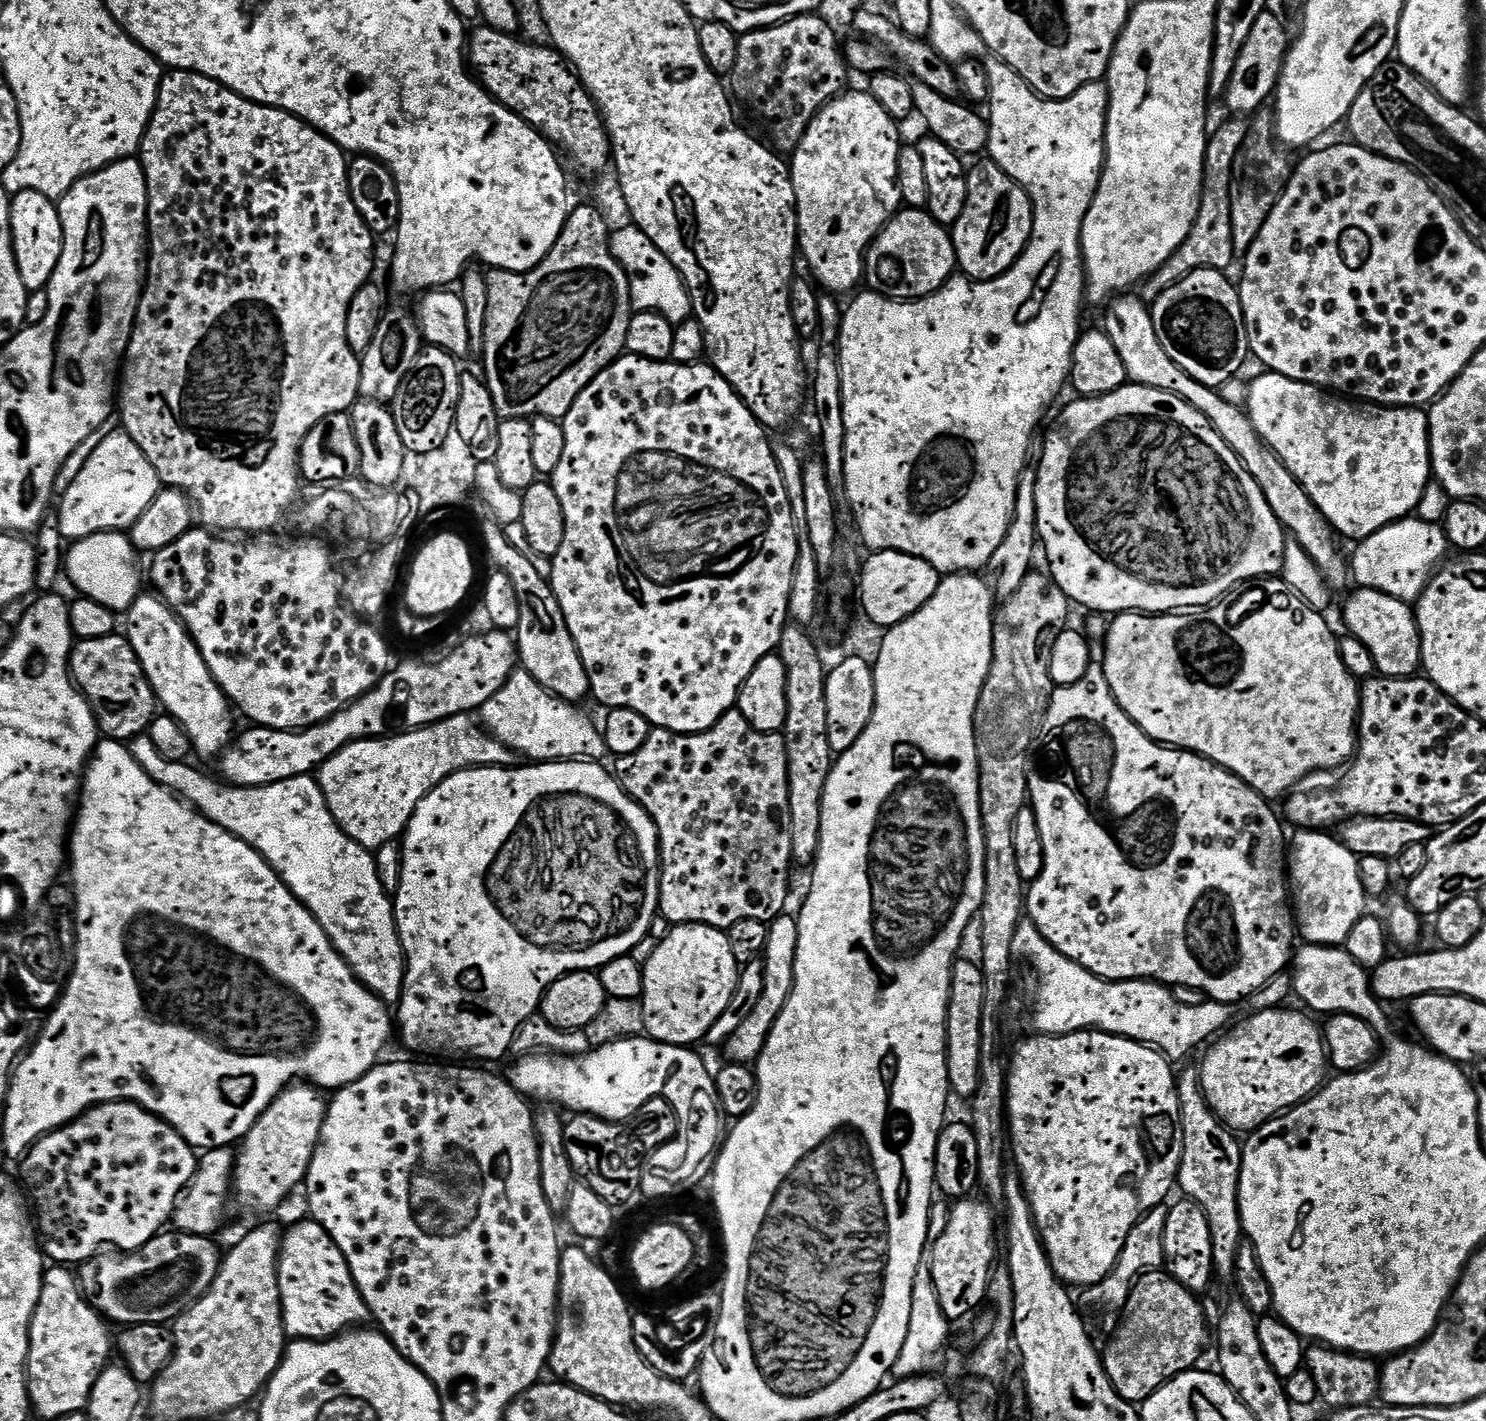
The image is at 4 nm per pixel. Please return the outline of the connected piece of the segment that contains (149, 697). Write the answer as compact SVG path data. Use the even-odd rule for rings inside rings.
M127 635L79 641L72 649L70 671L76 687L92 707L97 729L107 739L131 742L134 737L147 733L158 715L158 701Z

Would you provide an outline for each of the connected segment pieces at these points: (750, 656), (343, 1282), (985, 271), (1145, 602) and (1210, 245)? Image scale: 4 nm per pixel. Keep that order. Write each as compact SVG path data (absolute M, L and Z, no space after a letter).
M631 354L621 355L620 359L612 363L609 368L603 368L588 383L586 390L582 390L582 394L578 394L574 406L570 406L562 423L566 434L566 450L562 454L562 462L558 462L558 470L554 470L551 474L550 483L554 494L558 494L558 502L562 502L562 514L566 514L566 538L562 538L562 547L558 550L558 554L551 557L550 583L554 590L554 598L558 598L558 606L562 606L562 618L566 618L570 638L574 638L574 646L578 646L582 666L586 666L591 699L594 698L598 703L605 704L605 709L608 710L614 708L635 710L638 714L642 714L642 718L646 718L653 728L681 732L684 736L710 730L727 712L731 712L737 707L740 691L746 678L750 678L754 666L758 666L758 662L762 662L762 658L773 655L779 649L780 639L790 620L788 603L791 600L791 586L795 578L795 568L799 558L799 542L802 536L796 530L790 498L787 496L787 488L783 482L782 470L779 469L779 464L775 460L774 444L768 441L769 433L764 425L757 420L755 414L744 405L744 400L732 389L730 382L726 382L726 378L722 378L716 373L711 363L674 364L666 360L647 360Z
M305 1218L301 1224L296 1224L289 1232L283 1233L276 1269L280 1287L280 1308L284 1312L284 1331L289 1337L298 1340L330 1340L341 1332L363 1325L369 1319L368 1307L350 1274L350 1266L342 1250L338 1250L330 1234L315 1220Z
M984 158L976 163L980 162L981 164L968 168L966 206L962 210L962 218L958 218L958 222L950 228L959 271L977 282L993 280L1006 274L1006 270L1010 270L1010 266L1018 262L1018 258L1026 250L1028 239L1032 237L1032 199L1028 197L1028 192L1022 190L1022 186L1018 186L1018 182L1014 182L1014 178L1010 178L1010 174L1002 171L991 158Z
M1131 382L1124 384L1110 394L1086 396L1073 399L1073 401L1073 404L1068 404L1061 410L1060 417L1056 420L1056 425L1049 430L1048 437L1044 440L1044 453L1041 454L1040 464L1038 463L1038 467L1036 468L1036 473L1038 474L1038 486L1036 487L1036 501L1038 502L1036 534L1039 543L1042 545L1042 556L1048 559L1049 569L1047 568L1047 571L1050 573L1052 581L1068 595L1069 601L1073 605L1081 604L1082 607L1089 608L1087 611L1092 614L1119 614L1122 612L1171 614L1185 610L1203 610L1208 605L1215 604L1216 601L1222 599L1228 592L1247 585L1249 582L1255 582L1265 578L1276 578L1283 573L1286 533L1283 526L1278 522L1278 518L1274 518L1274 510L1270 510L1270 506L1266 503L1266 494L1262 494L1262 490L1258 490L1258 482L1254 482L1254 478L1250 478L1246 466L1242 466L1242 462L1236 457L1232 447L1216 433L1214 426L1201 412L1194 410L1194 406L1190 406L1182 398L1178 398L1166 390L1154 390L1150 386L1142 386L1141 384L1133 384Z
M1228 118L1220 129L1213 131L1208 138L1208 149L1204 159L1204 189L1200 195L1200 209L1196 215L1194 226L1182 242L1182 246L1165 264L1159 268L1153 276L1145 278L1143 284L1139 285L1138 295L1145 304L1151 304L1170 286L1182 282L1194 270L1203 268L1218 268L1228 270L1232 260L1236 256L1232 231L1230 230L1230 182L1234 172L1234 162L1240 157L1242 142L1246 142L1249 121L1244 118Z

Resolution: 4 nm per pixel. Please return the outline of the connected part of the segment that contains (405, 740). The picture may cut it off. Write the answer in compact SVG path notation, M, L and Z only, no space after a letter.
M468 714L451 716L424 728L359 740L338 750L318 769L320 789L338 826L362 847L381 848L386 842L403 837L418 802L450 774L464 768L497 765L500 745L472 719Z

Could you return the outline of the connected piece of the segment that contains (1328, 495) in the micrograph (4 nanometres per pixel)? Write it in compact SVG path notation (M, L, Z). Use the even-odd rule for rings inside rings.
M1264 370L1261 373L1261 376L1253 384L1247 385L1246 411L1250 422L1254 426L1254 430L1258 430L1258 434L1264 439L1265 444L1274 450L1274 454L1278 454L1278 458L1282 458L1286 470L1290 470L1290 474L1294 474L1294 478L1298 478L1298 482L1306 490L1306 494L1310 494L1314 506L1318 506L1318 510L1332 523L1333 529L1341 537L1349 536L1352 542L1359 542L1365 540L1370 534L1390 526L1396 520L1411 517L1415 513L1418 502L1422 498L1422 490L1426 490L1430 477L1433 475L1432 454L1428 442L1428 414L1424 408L1389 408L1367 402L1353 402L1351 399L1341 398L1339 395L1318 388L1315 384L1298 382L1294 378L1286 378L1277 372Z

